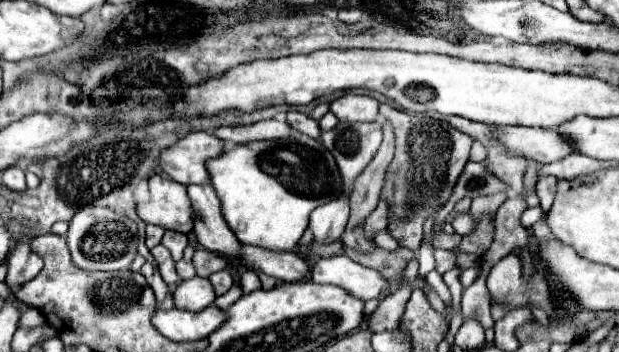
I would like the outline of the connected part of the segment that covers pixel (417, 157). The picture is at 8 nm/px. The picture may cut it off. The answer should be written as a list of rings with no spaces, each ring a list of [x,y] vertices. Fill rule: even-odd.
[[[389,104],[379,106],[379,116],[381,120],[393,124],[395,130],[395,156],[389,164],[387,182],[381,196],[389,204],[387,230],[391,230],[393,238],[397,238],[401,246],[415,248],[423,240],[425,220],[449,202],[453,184],[457,184],[469,160],[473,140],[467,134],[451,128],[447,122],[423,114],[407,114],[391,108]]]

